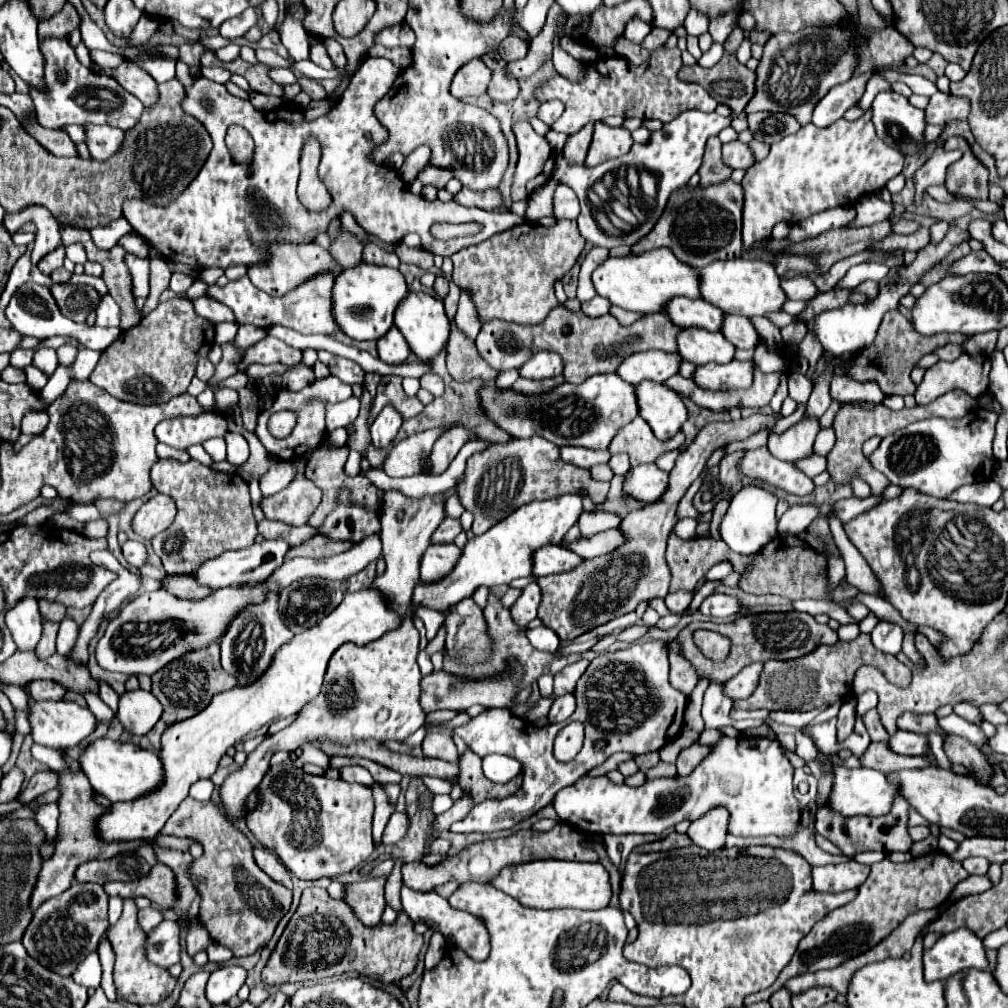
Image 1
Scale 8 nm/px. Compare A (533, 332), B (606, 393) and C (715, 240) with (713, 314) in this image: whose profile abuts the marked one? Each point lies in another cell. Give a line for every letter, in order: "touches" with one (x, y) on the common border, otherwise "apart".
A: touches (670, 320)
B: apart
C: apart

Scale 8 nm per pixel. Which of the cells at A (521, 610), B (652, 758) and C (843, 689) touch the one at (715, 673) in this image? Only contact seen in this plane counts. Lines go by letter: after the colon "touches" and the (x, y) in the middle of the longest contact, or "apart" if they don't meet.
A: apart
B: apart
C: touches (802, 656)

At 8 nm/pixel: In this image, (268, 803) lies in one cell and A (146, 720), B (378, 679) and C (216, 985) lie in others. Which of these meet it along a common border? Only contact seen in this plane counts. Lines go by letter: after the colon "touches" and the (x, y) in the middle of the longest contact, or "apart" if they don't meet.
A: apart
B: touches (262, 778)
C: apart

